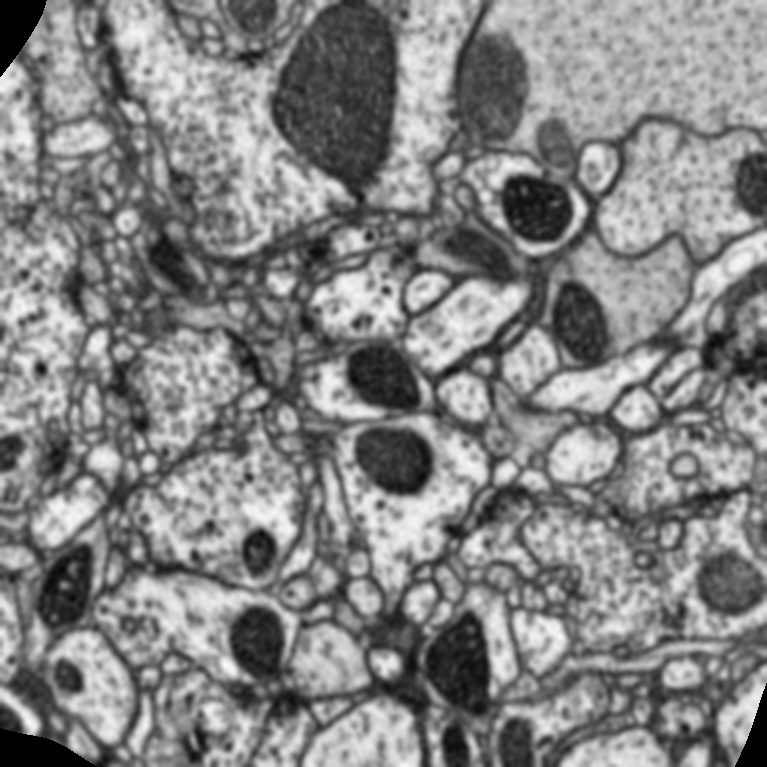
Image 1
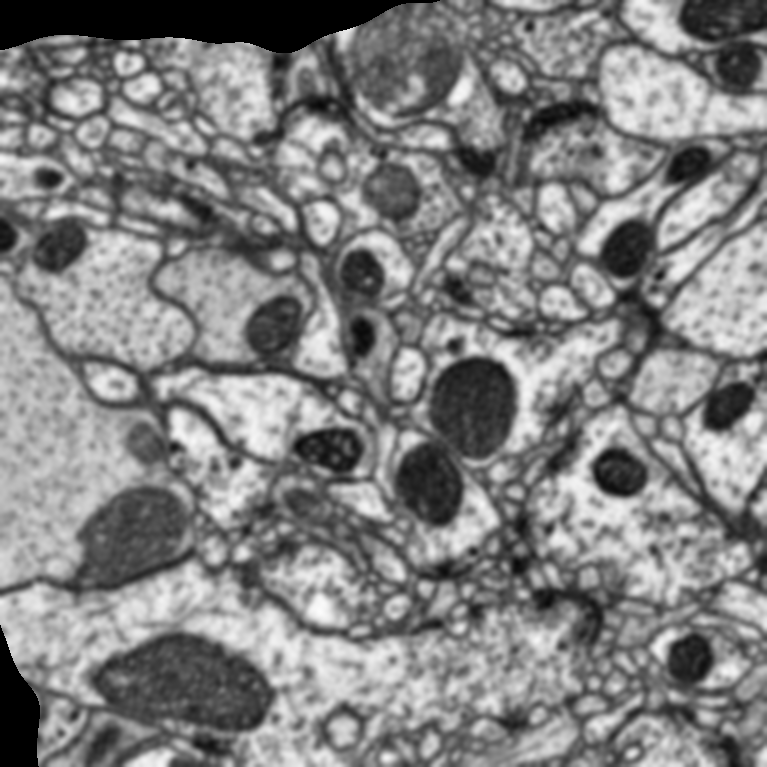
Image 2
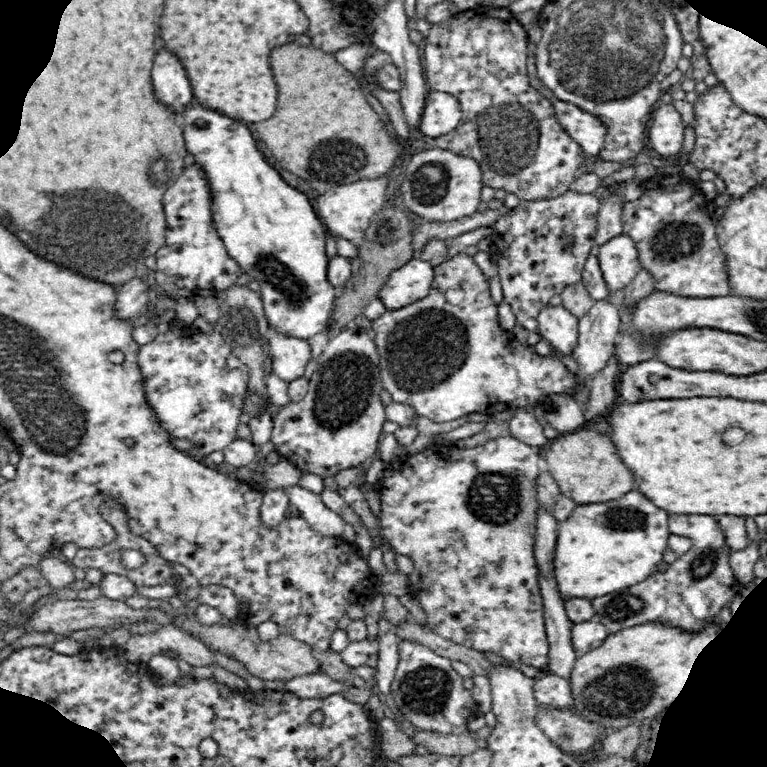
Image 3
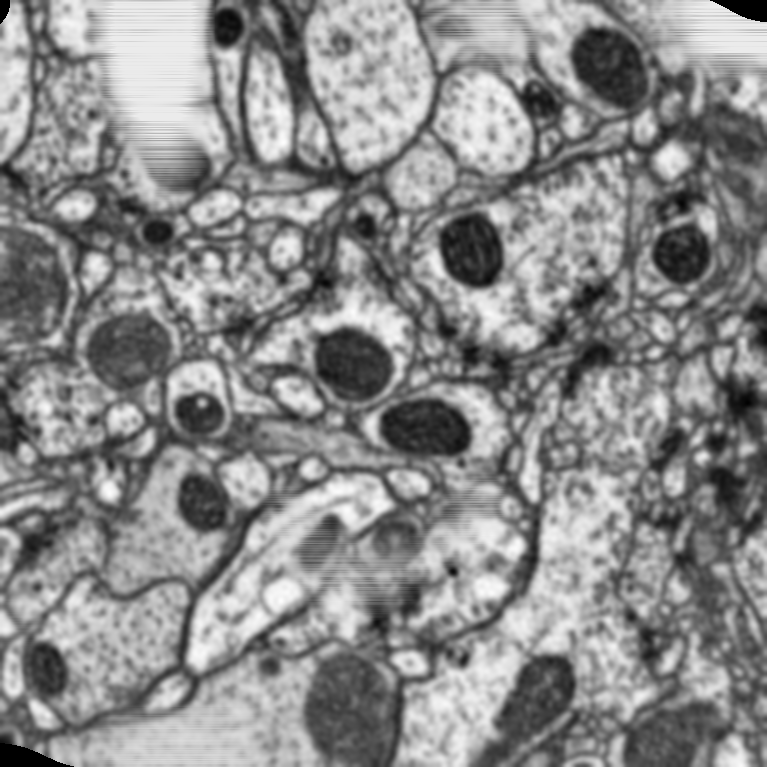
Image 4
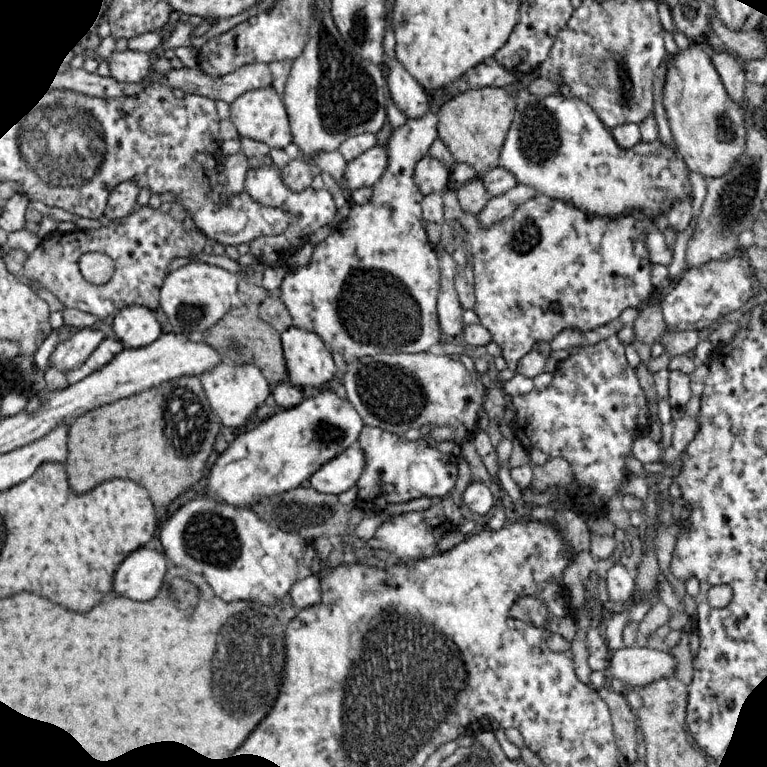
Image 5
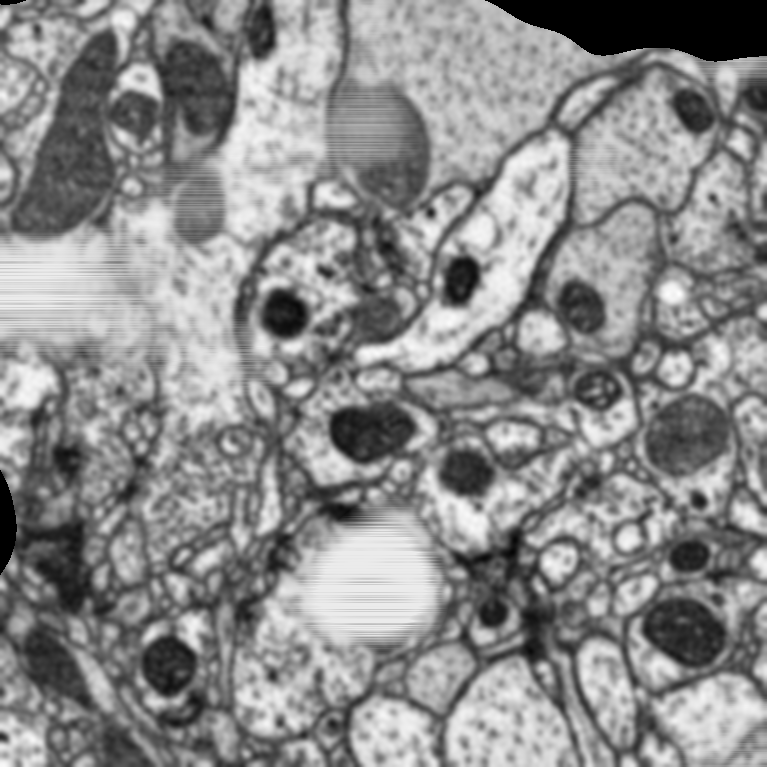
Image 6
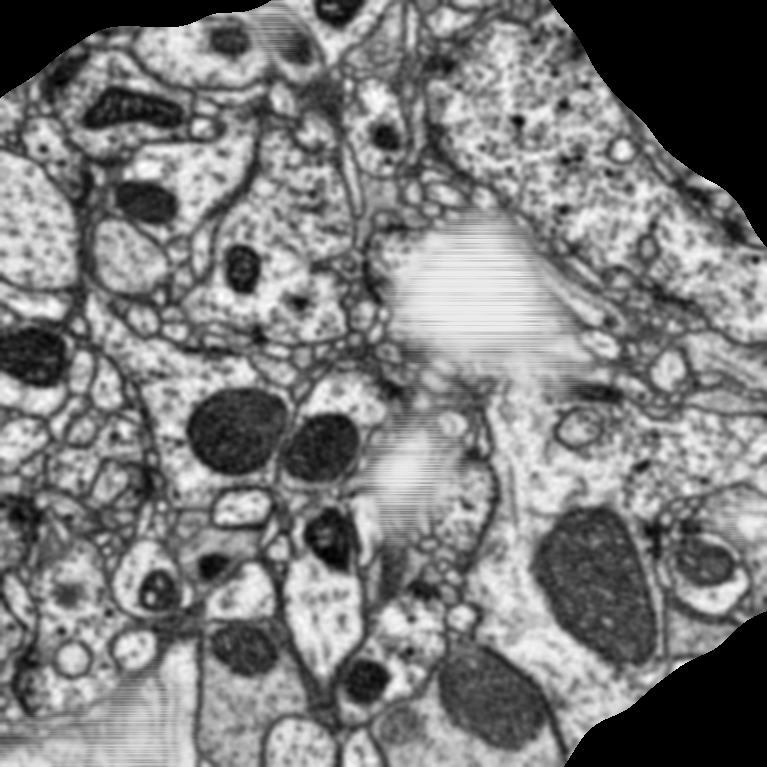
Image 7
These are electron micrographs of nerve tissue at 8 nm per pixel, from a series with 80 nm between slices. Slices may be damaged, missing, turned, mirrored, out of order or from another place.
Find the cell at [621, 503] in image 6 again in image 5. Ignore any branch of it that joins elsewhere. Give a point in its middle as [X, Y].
[310, 209]

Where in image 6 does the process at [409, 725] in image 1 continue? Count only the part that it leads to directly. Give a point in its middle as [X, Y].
[507, 751]

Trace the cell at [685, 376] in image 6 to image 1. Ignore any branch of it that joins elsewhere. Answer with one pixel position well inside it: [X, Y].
[636, 411]

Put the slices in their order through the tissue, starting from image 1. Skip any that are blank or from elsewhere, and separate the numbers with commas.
1, 5, 7, 2, 3, 4, 6

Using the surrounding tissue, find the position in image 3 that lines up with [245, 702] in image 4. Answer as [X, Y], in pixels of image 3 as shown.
[135, 140]

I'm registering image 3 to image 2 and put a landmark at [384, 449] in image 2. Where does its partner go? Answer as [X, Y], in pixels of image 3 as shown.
[335, 325]

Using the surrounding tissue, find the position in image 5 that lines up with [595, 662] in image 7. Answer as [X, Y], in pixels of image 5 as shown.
[334, 736]

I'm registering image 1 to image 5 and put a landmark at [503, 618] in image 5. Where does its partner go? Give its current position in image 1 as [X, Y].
[237, 165]

